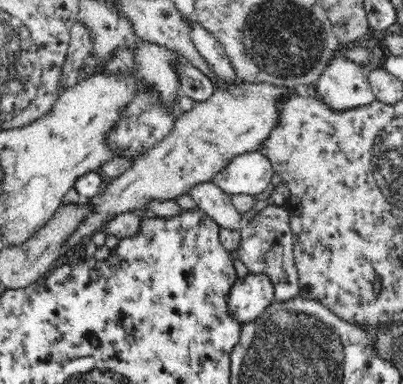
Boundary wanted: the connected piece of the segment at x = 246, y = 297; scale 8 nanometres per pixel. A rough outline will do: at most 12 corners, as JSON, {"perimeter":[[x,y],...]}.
{"perimeter":[[264,274],[238,277],[226,295],[228,314],[253,322],[274,301]]}

